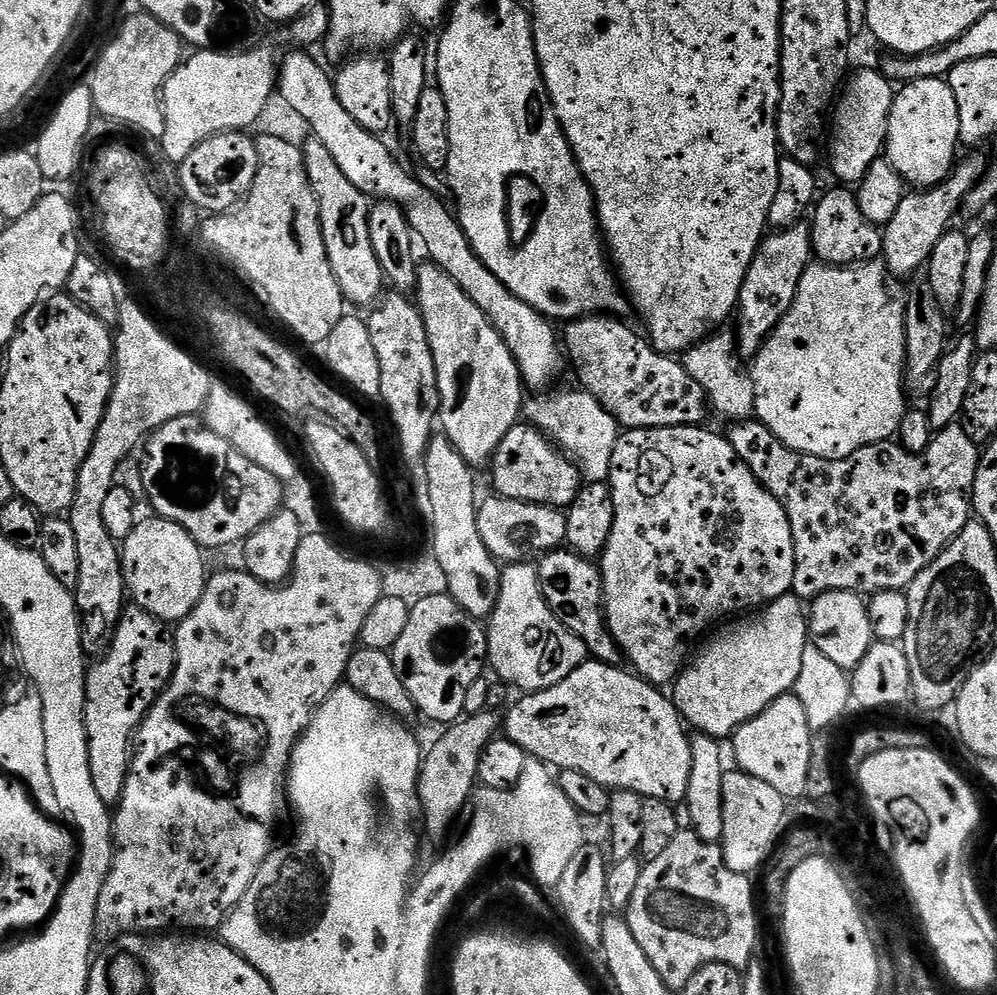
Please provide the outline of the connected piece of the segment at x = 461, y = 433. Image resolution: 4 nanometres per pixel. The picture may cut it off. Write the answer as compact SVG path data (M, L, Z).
M431 262L419 265L414 300L426 322L426 334L430 338L430 350L434 358L436 389L440 392L439 427L444 427L443 435L456 447L458 454L462 454L469 466L487 465L498 450L502 438L506 438L506 434L510 434L512 427L521 419L526 404L526 385L520 376L520 368L487 314L438 265Z

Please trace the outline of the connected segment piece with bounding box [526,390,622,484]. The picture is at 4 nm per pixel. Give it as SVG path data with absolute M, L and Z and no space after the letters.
M585 390L576 392L554 392L537 395L537 400L529 399L526 416L545 436L551 438L556 447L563 450L580 469L581 477L590 484L603 484L610 474L610 458L614 458L616 439L621 427L594 397Z

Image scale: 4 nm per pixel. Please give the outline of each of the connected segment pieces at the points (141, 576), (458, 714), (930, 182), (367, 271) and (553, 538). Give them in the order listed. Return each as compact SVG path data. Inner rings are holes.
M141 519L136 529L122 541L126 592L135 607L146 610L154 618L179 622L198 606L204 593L205 553L182 526L169 520L151 519Z
M431 596L411 605L406 631L391 649L398 674L416 703L417 713L448 726L465 715L466 690L486 672L488 634L485 625L472 616L453 596Z
M944 78L914 80L901 88L895 93L888 119L886 158L905 185L916 190L935 188L952 171L958 160L956 148L961 147L954 90Z
M308 138L308 141L303 141L302 151L310 186L318 198L322 238L326 254L330 258L330 266L334 270L334 278L338 278L338 286L349 305L375 305L385 291L383 288L386 288L386 277L370 242L369 197L364 196L358 186L353 186L348 181L338 162L334 162L330 150L326 150L320 140Z
M489 496L489 500L481 499L476 509L478 534L482 534L486 550L501 565L536 562L547 552L565 547L568 517L561 509L511 500L509 496Z

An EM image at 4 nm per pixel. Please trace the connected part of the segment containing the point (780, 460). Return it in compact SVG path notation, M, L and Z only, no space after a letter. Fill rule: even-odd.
M755 418L733 423L729 428L732 429L727 429L726 435L730 446L734 446L734 454L738 454L738 458L742 458L742 462L746 462L746 466L750 466L754 478L758 478L762 487L767 488L770 494L774 494L774 498L778 498L778 502L786 510L786 518L790 522L790 530L794 538L794 582L792 583L791 595L799 596L801 601L811 602L827 592L871 594L873 592L885 592L886 590L894 590L895 592L906 590L912 585L914 578L918 578L918 574L922 574L922 570L926 570L926 566L930 566L930 562L934 562L938 558L938 554L942 554L944 547L955 536L960 535L960 531L967 526L970 517L973 515L972 491L974 490L974 478L978 474L978 466L980 465L981 449L966 434L963 423L957 422L939 429L933 435L930 446L919 454L910 454L898 442L883 440L877 444L862 446L862 450L858 450L841 460L814 458L802 454L798 450L790 450L790 446L782 443L765 424L760 423Z

